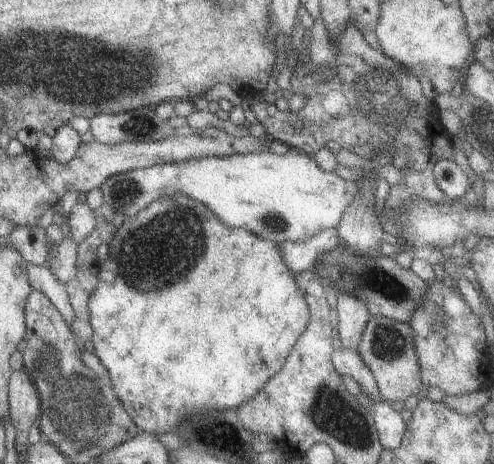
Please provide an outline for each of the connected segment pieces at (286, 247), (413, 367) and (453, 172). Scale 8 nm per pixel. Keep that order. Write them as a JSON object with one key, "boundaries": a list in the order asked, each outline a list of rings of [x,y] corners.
{"boundaries":[[[[331,228],[331,230],[317,232],[313,238],[305,240],[305,242],[283,242],[281,258],[293,274],[299,274],[305,270],[313,270],[315,260],[321,254],[327,254],[333,248],[337,248],[337,244],[341,244],[341,240],[337,236],[337,228]]],[[[371,316],[367,320],[367,326],[357,344],[357,352],[363,360],[363,364],[371,372],[381,400],[391,404],[393,400],[403,402],[409,396],[419,396],[423,382],[421,382],[419,362],[417,362],[417,354],[415,354],[415,336],[407,322],[395,322],[389,318]]],[[[439,160],[435,164],[435,168],[431,170],[431,178],[437,184],[437,188],[445,194],[445,198],[449,200],[459,200],[463,198],[467,186],[471,180],[467,180],[467,176],[459,170],[459,166],[453,160]]]]}

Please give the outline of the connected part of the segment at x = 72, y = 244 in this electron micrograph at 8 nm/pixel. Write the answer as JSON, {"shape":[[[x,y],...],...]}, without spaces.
{"shape":[[[63,236],[63,240],[57,246],[53,246],[51,258],[47,262],[51,274],[59,282],[69,282],[77,274],[77,242],[69,236]]]}

